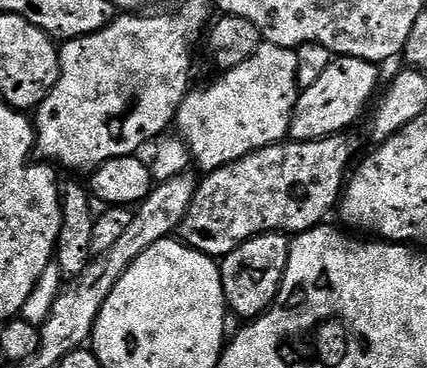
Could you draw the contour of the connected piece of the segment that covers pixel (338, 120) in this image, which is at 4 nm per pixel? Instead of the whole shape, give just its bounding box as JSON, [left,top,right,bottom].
[290,55,380,141]

